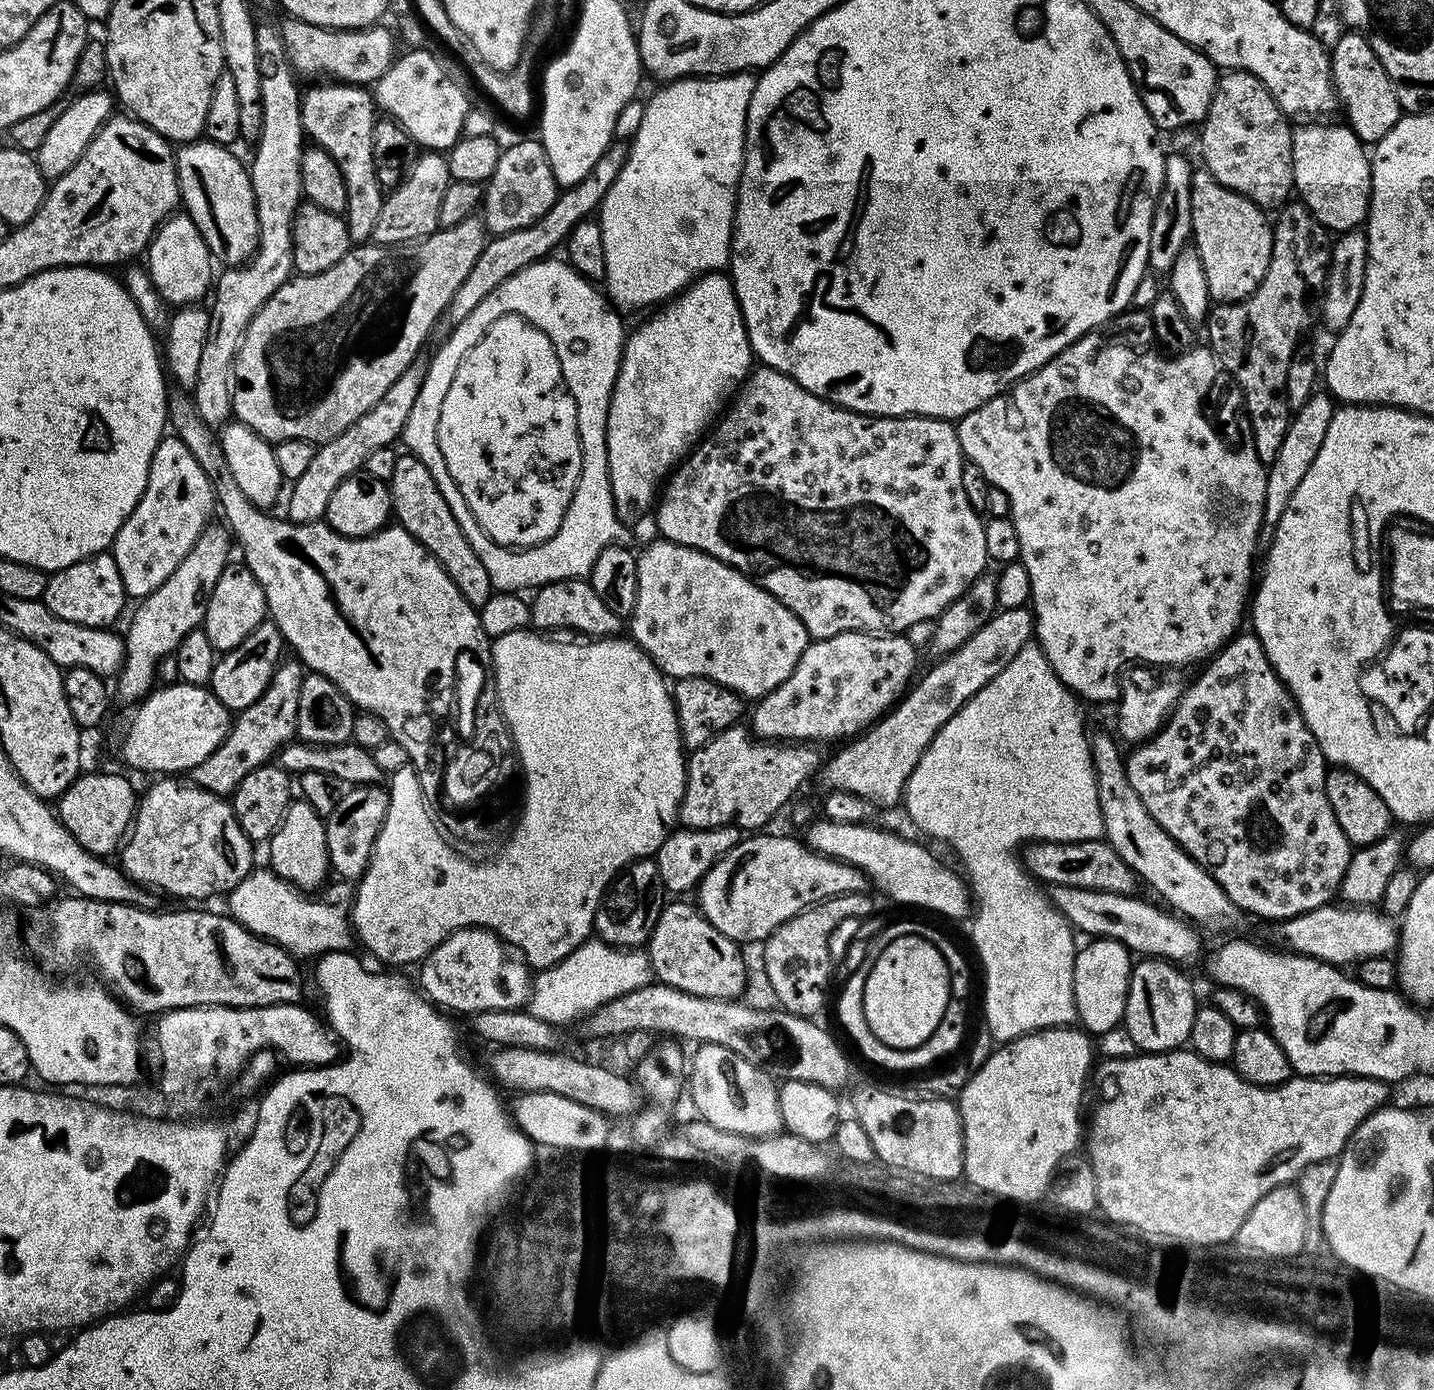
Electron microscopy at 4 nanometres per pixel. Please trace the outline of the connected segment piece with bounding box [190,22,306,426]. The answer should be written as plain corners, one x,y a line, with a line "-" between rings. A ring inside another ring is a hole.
256,24
258,70
261,72
261,128
255,141
256,153
250,160
250,179
252,181
252,197
256,203
258,218
258,234
256,250
250,259
239,266
228,266
224,273
214,280
214,291
211,293
212,308
208,318
206,346
202,346
202,358
198,361
196,387
191,389
190,396
195,401
201,421
209,426
222,426
232,416
232,364
236,361
236,351
240,349
242,338
250,326
257,310
270,299
278,289
293,275
292,266
292,217
302,203
302,174
300,173
300,154
306,146
304,127
300,118
301,89
296,89
297,77
288,61
284,50
284,41
279,29
273,24

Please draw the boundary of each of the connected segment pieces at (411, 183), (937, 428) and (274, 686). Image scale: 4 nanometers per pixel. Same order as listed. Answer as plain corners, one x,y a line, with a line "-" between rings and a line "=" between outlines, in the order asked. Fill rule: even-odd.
421,151
413,159
403,179
385,195
378,220
374,222
371,239
375,243
391,246
397,242
419,240
437,231
438,206
442,204
446,186
452,181
447,159
439,151
=
760,366
748,373
748,379
740,385
715,427
667,477
654,508
656,528
660,531
657,533
665,540
696,548
747,573
800,619
809,637
825,640
843,632
904,634
914,622
935,621
977,578
985,575
987,568
984,567
989,567
984,520
978,509
970,506
970,498
966,498
966,489
962,486
965,459
955,423
939,420
937,416
867,416
851,412
823,400
818,394
810,394
810,390
798,386
794,378
=
288,658
281,662
262,698
241,710
231,721
228,737
218,746
218,750
192,769
191,783
213,792
215,796
227,797
236,789
238,782
250,774
250,770
269,763
280,749
293,743
297,739
298,694
305,675
306,669
299,659

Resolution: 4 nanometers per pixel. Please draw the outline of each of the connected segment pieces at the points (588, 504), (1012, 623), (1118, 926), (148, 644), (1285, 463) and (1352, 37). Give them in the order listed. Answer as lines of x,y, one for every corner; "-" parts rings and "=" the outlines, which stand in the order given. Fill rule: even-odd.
543,258
536,263
528,264
518,270
514,275
506,278
502,283
478,303
472,313
467,314
460,324
451,329
449,336
445,338
444,345
432,356
432,361
427,361
422,386
418,390
418,398
414,398
414,406
406,418
402,444
405,444
407,455
418,458
426,470
430,470
442,498
446,498
446,506
454,514
458,526
462,526
462,534
466,534
466,542
474,546
474,554
482,566
486,566
486,574
490,574
490,582
493,589
498,592
523,593
523,588
535,590
550,582
562,582
563,580
578,580
587,577
592,571
594,562
606,546
621,543
620,531
626,528
625,521
616,515
616,503
612,497
610,486
610,474
608,473
608,459
606,458
606,418
610,410
610,398
614,390
614,382
618,378
620,359
624,353
626,339
626,327
620,320
600,320
600,300
596,297
595,287
590,286
589,281
583,279
578,272
572,271
572,265
563,259
-
514,312
516,315
526,318
538,330
550,338
554,350
558,354
558,362
562,366
564,381
568,387
568,393
574,398
578,410
578,438
582,446
582,470
578,474
578,486
574,490
574,498
562,518
562,526
546,542
536,544
533,548
513,550
504,548
498,542
494,542
478,526
478,518
474,518
474,510
466,506
466,498
462,498
462,490
458,490
458,482
446,466
446,458
442,458
442,446
438,446
438,417
442,414
442,401
450,391
450,382
454,378
454,370
462,362
462,358
473,346
480,341
484,331
504,313
=
1029,607
1001,609
988,620
982,630
978,630
963,643
958,650
937,659
935,664
921,679
904,694
903,698
879,721
873,723
858,737
851,739
829,761
821,765
818,781
826,790
850,792
862,798
879,802
881,809
897,807
903,799
904,787
914,766
920,761
921,754
942,728
962,708
971,697
988,685
994,677
1006,668
1022,646
1031,641
1035,631
1035,617
=
1051,885
1050,899
1072,925
1077,933
1085,932
1088,938
1103,938
1122,942
1129,950
1140,958
1159,958
1173,962
1192,960
1200,952
1200,936
1195,932
1193,925
1185,919
1179,918
1171,911
1158,908
1148,900
1139,900
1139,895
1114,894
1110,890
1080,889
1078,886
=
223,523
220,524
205,524
198,534
198,542
194,542
190,554
182,558
178,570
174,570
174,574
170,574
170,578
166,578
166,582
162,582
158,590
137,603
140,605
128,624
128,636
123,637
124,662
114,680
115,695
117,692
122,699
132,700
131,702
143,700
157,683
160,661
169,659
182,638
203,625
214,582
218,582
222,570
230,562
228,551
234,548
229,529
=
1317,390
1312,396
1306,398
1301,408
1291,413
1286,438
1282,438
1282,446
1278,446
1278,458
1274,458
1274,462
1266,468
1268,477
1266,478
1264,527
1260,530
1261,541
1271,541
1272,533
1276,531
1276,523
1288,508
1294,490
1298,490
1306,470
1310,470
1310,462
1318,458
1318,449
1322,447
1326,430
1330,426
1330,418
1336,413
1337,407
1337,401
1327,391
=
1348,30
1345,33
1330,48
1332,87
1336,89
1342,112
1344,108
1343,119
1353,134
1366,146
1375,146
1390,134
1390,130
1394,130
1402,115
1402,105
1396,93
1398,86
1390,74
1386,74
1386,66
1382,66
1378,54
1374,54
1374,46
1370,46
1368,39
1360,32

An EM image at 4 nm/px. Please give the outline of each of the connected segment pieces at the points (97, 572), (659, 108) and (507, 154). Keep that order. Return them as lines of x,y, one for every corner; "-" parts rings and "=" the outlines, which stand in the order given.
103,551
53,572
48,577
42,599
50,611
58,614
58,618
66,618
66,622
78,622
91,628
108,628
119,618
126,601
122,574
118,574
118,562
=
751,71
736,72
732,76
685,76
667,81
657,90
656,96
647,97
642,126
631,137
628,157
621,173
610,186
598,207
598,223
602,230
602,246
606,250
606,285
612,292
625,292
636,304
647,300
671,301
697,277
704,273
719,273
727,269
732,255
732,223
736,217
736,194
740,183
740,171
744,169
744,135
746,134
746,110
750,106
750,94
754,94
756,76
=
539,139
520,140
501,151
494,174
486,181
482,192
482,219
489,233
497,236
522,230
536,223
552,206
558,195
554,170
546,158
546,150

